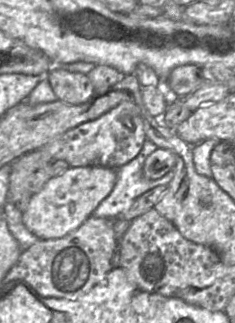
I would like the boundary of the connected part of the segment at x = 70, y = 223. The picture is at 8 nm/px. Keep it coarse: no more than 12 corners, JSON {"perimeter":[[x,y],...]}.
{"perimeter":[[69,167],[31,196],[22,223],[63,237],[113,190],[115,169]]}

